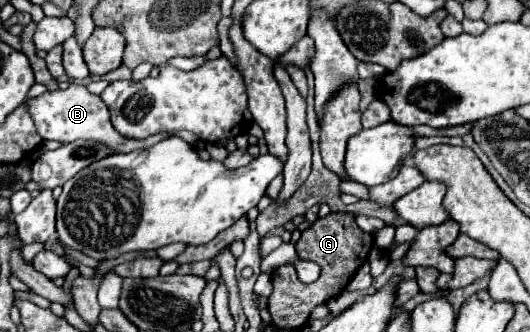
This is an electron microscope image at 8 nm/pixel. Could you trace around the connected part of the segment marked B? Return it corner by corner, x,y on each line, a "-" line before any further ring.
70,84
66,90
46,92
38,98
28,98
24,104
28,104
28,108
32,108
34,124
38,128
38,134
44,140
56,140
56,142
66,144
66,142
74,142
78,138
86,138
86,140
96,140
96,142
102,142
110,148
116,148
118,152
132,152
138,148
148,148
156,142
168,138
168,134
156,134
156,136
150,136
146,140
132,140
132,138
120,136
114,130
114,126
110,124
108,108
100,100
100,96
90,94
86,90
86,86
82,86
82,84

